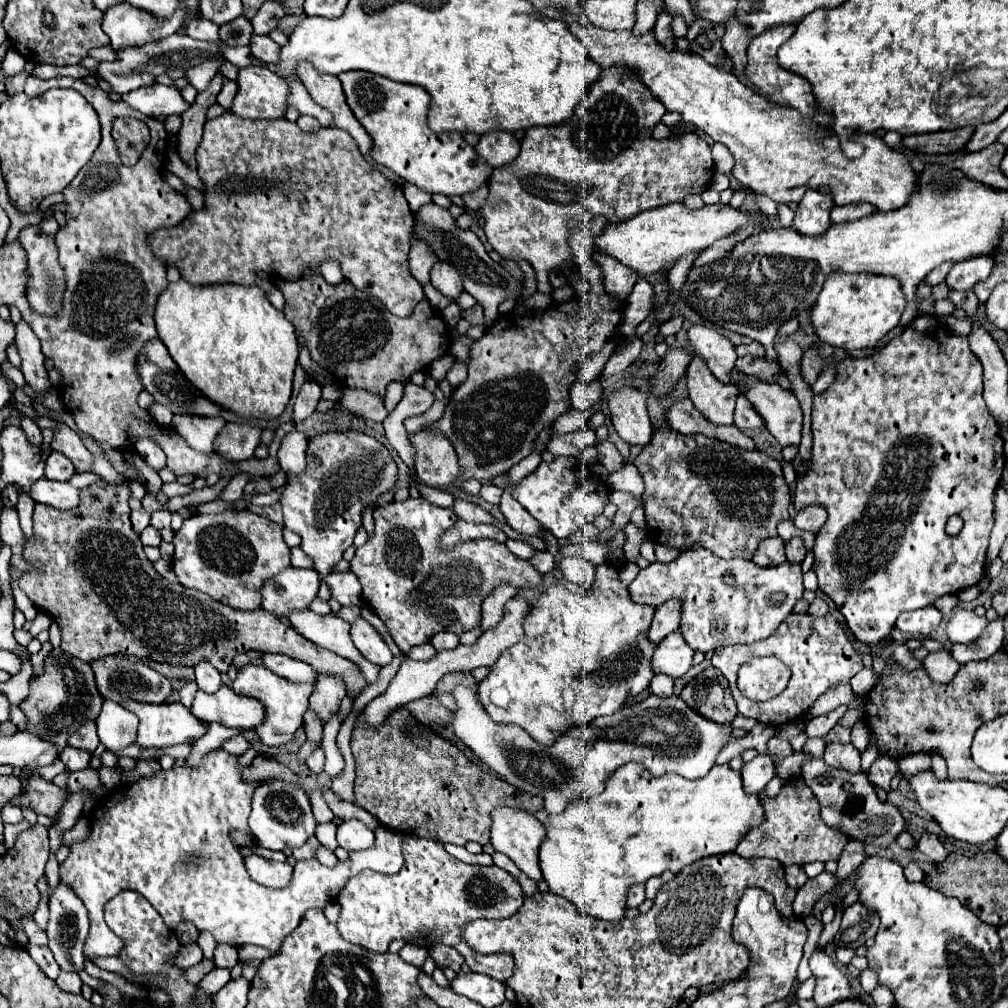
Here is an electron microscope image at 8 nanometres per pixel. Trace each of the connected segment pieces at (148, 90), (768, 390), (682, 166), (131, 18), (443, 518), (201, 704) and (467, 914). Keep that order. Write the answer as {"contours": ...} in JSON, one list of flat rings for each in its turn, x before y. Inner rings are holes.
{"contours":[[[151,85,123,93,121,101,129,103,133,109,141,111,147,117,181,115,189,109,189,103,181,97,181,93,175,87,167,85]],[[737,371,731,373,731,381,749,385,745,397,765,419,765,427,779,441,781,447,799,445,803,415,801,415,799,401,793,393,785,391,779,385,769,385,765,381,757,381,755,377,745,377]],[[613,65,603,69,599,79,589,87,589,93,585,93,583,101,577,105,573,117,563,125,529,127,521,141,521,153,517,159,511,165,495,169,489,177,489,197,481,207,487,241,505,259,527,259,535,269,539,293,553,293,547,279,549,271,573,259,567,245,569,229,587,225,595,215,605,215,609,223,627,221,641,211,683,201,689,193,703,193,711,185,711,147,695,133,677,139,663,139,661,143,655,141,651,131,655,123,661,121,665,107,641,85,641,79,635,73,621,73,621,67,623,65],[625,173,633,175,629,185,621,183]],[[123,1,103,13,101,29,109,35,111,47,121,51,125,47,141,47,149,41,159,41,176,33,185,15,185,11,178,9,171,18,160,19,153,17,153,13,133,9,133,5]],[[423,497,377,507,373,519,375,535,355,551,351,571,363,585,363,601,379,615,405,655,411,647,429,643,439,631,459,635,475,629,481,621,481,603,495,587,503,583,517,589,541,585,541,573,529,561,515,557,505,543,477,539,443,549,439,539,455,525,457,515]],[[225,685,213,695,199,689,193,699,191,713,203,723,217,721,221,725,237,729,253,729,265,719,265,709,259,701,241,697]],[[415,835,405,837,403,855,405,855,405,867,395,875,363,871,355,875,353,879,349,879,349,883,343,887,337,899,341,903,341,917,337,921,339,933,349,943,361,945,375,953,385,953,393,939,403,939,407,943,421,945,421,947,429,947,433,943,445,943,445,945,455,947,465,957,465,963,469,965,471,971,485,973,497,981,509,979,514,967,512,956,506,953,483,954,469,949,469,945,465,945,465,939,463,939,463,925,475,919,505,919,505,917,515,915,519,907,523,905,523,891,519,883,509,873,505,873,503,869,495,865,491,867,467,865,451,857,445,851,443,843,421,839]]]}

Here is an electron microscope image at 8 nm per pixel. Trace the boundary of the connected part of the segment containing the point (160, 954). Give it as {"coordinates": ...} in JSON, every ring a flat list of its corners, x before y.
{"coordinates":[[121,893,121,897,113,897,105,905,105,921,109,929,125,941,119,959,135,973,165,973,167,983,163,983,161,989,165,989,171,995,175,1005,187,1005,197,985,185,981,183,969,169,965,169,959,173,959,173,955,179,949,179,941,175,933,163,923,161,915,149,905,149,901,141,897,141,893]]}

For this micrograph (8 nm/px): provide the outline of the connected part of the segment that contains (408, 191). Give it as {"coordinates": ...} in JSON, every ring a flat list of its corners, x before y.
{"coordinates":[[405,183,405,185,403,185,403,191,405,191,405,197,407,197,413,213,417,213,423,205,431,203,431,195,425,193,425,191,419,191,419,189,417,189,415,185,411,185,411,183]]}

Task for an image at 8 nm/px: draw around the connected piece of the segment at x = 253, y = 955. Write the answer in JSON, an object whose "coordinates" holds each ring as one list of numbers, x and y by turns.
{"coordinates":[[244,945,238,949,240,961,247,961,251,959,264,960,277,955,280,951,272,952,266,948,255,945]]}

